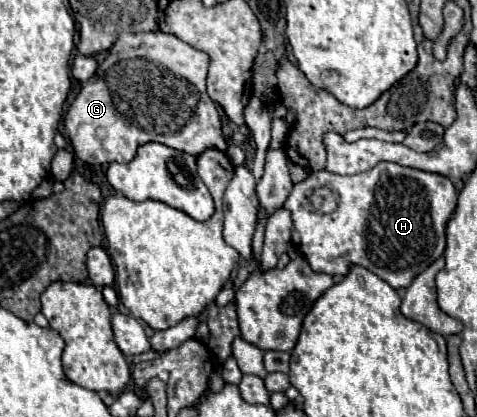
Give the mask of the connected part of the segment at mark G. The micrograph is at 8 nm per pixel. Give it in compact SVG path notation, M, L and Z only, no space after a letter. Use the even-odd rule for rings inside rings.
M159 30L121 34L101 66L65 114L65 130L77 158L87 164L131 162L137 148L147 142L159 142L193 156L209 148L227 152L219 112L205 90L209 68L205 52ZM107 66L113 74L113 90L105 78Z

